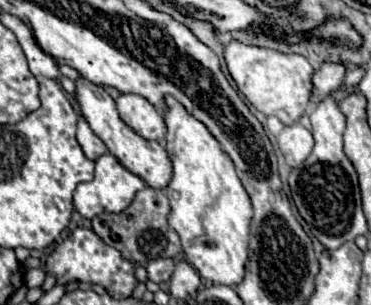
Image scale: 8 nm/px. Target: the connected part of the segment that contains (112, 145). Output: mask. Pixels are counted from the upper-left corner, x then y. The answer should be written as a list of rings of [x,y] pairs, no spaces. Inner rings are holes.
[[[85,79],[77,81],[77,99],[81,105],[81,113],[87,119],[89,127],[93,129],[93,133],[107,145],[109,153],[113,157],[117,157],[117,161],[131,173],[135,173],[137,177],[141,177],[145,181],[147,187],[155,187],[155,189],[165,189],[169,185],[169,179],[173,177],[173,165],[171,159],[165,151],[165,147],[157,141],[147,141],[143,137],[139,137],[133,129],[129,129],[115,107],[115,101],[111,99],[109,93],[105,93],[103,87],[93,85]]]

